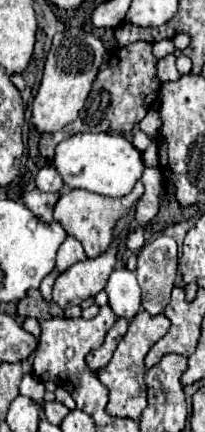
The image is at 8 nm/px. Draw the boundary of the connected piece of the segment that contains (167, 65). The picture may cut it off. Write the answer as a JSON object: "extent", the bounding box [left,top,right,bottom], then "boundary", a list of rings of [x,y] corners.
{"extent":[156,55,180,83],"boundary":[[[168,55],[164,59],[158,59],[156,71],[158,71],[158,79],[162,83],[166,83],[166,81],[178,81],[178,77],[180,77],[180,73],[176,69],[176,57],[174,55]]]}

